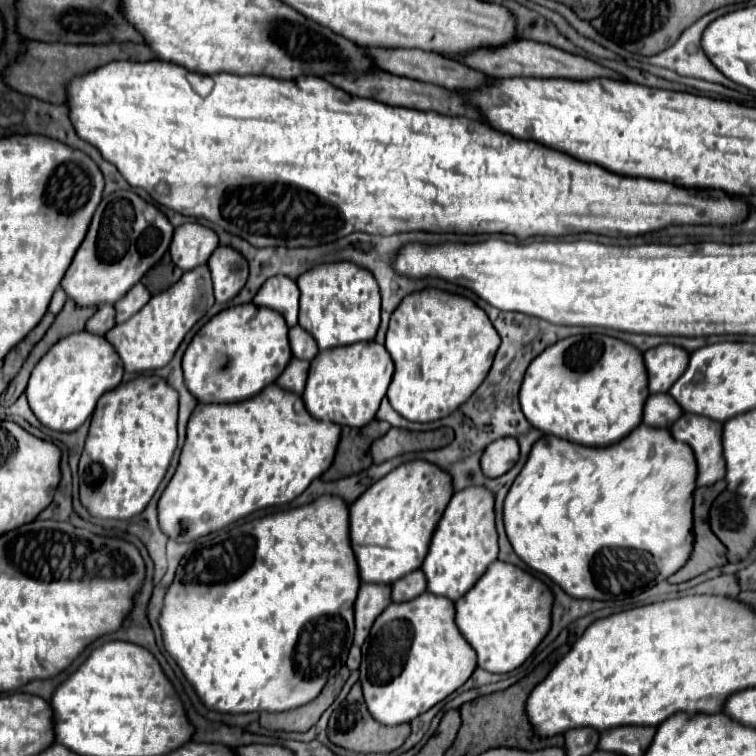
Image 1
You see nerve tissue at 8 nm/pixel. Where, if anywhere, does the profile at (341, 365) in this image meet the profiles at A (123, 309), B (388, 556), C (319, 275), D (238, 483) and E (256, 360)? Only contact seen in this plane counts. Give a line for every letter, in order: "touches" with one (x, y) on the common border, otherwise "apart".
A: apart
B: apart
C: touches (346, 345)
D: touches (315, 417)
E: apart

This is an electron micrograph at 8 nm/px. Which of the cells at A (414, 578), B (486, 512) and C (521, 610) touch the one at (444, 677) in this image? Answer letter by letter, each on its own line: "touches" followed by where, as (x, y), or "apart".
A: touches (410, 600)
B: touches (440, 596)
C: touches (463, 637)

